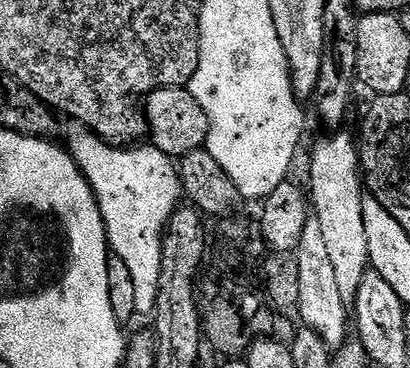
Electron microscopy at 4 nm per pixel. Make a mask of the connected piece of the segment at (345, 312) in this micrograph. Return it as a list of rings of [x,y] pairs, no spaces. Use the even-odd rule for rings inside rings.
[[[308,219],[305,234],[297,249],[297,266],[301,298],[299,299],[299,320],[306,327],[312,328],[333,350],[338,350],[348,343],[347,322],[349,326],[349,305],[341,298],[337,290],[337,278],[333,271],[333,261],[329,258],[329,249],[321,234],[319,221]]]

